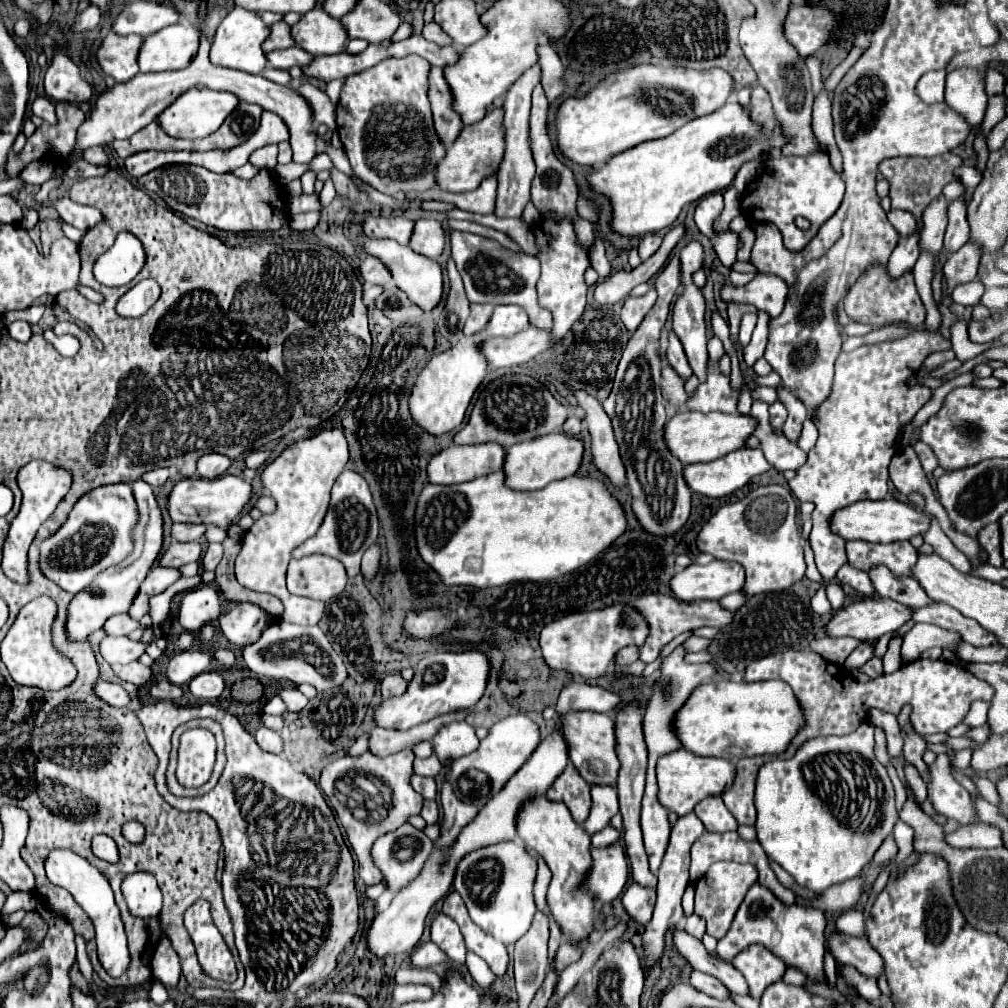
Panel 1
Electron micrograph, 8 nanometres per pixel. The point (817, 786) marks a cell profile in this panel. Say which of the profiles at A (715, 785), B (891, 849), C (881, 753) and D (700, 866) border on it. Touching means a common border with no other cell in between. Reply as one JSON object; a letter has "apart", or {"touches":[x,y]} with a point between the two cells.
{"A":"apart","B":{"touches":[879,847]},"C":{"touches":[873,750]},"D":{"touches":[763,849]}}

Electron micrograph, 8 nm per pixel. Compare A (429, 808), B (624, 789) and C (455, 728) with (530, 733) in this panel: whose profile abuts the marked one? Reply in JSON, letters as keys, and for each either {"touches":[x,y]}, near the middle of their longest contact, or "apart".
{"A":"apart","B":"apart","C":{"touches":[464,755]}}

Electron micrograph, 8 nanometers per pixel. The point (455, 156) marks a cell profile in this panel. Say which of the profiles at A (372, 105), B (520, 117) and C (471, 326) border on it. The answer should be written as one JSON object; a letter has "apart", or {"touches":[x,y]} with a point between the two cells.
{"A":{"touches":[435,166]},"B":{"touches":[503,137]},"C":"apart"}

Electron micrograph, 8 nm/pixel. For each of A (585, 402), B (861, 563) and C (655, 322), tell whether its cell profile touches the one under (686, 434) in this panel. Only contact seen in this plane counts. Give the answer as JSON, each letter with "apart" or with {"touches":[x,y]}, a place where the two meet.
{"A":"apart","B":"apart","C":{"touches":[666,445]}}

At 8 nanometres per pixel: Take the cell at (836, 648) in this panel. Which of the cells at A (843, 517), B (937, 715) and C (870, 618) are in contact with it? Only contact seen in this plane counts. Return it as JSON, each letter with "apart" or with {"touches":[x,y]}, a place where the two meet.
{"A":"apart","B":{"touches":[824,657]},"C":{"touches":[844,637]}}

